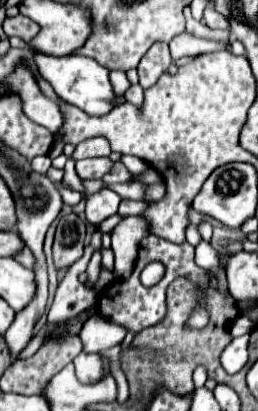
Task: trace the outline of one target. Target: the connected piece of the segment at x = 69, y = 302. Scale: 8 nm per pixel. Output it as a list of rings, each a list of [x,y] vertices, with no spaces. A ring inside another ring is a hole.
[[[96,226],[94,234],[92,234],[92,240],[86,246],[84,256],[70,266],[68,274],[64,276],[64,280],[60,282],[60,286],[56,290],[54,304],[48,312],[48,324],[60,324],[64,320],[70,320],[78,312],[90,308],[96,302],[96,292],[82,286],[82,282],[78,280],[78,274],[82,274],[86,270],[92,254],[100,248],[102,248],[102,232],[100,232],[100,226]]]

